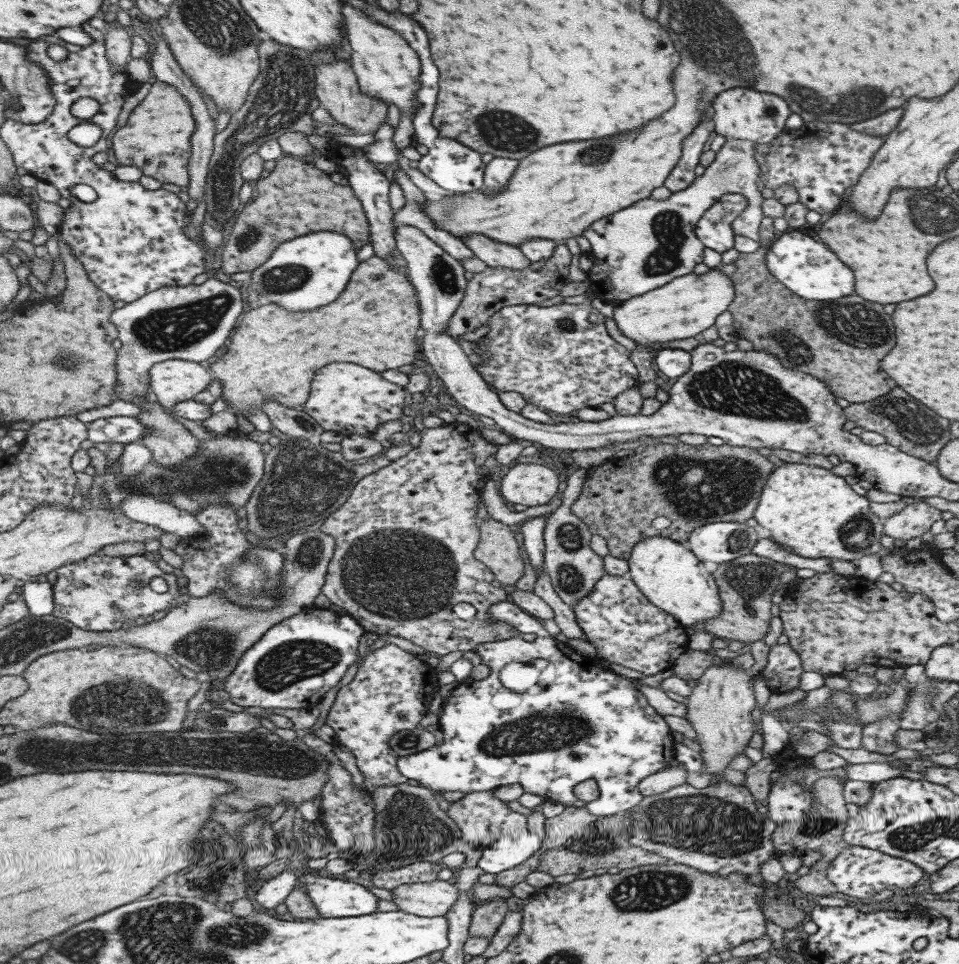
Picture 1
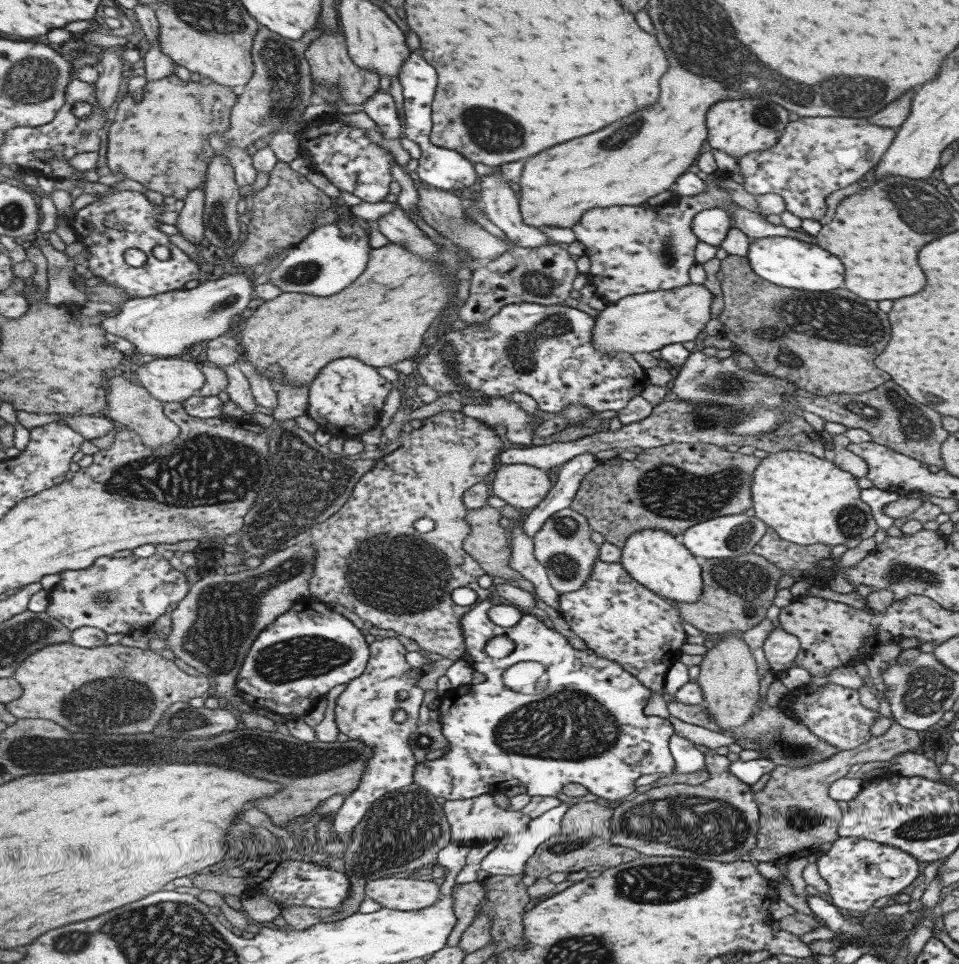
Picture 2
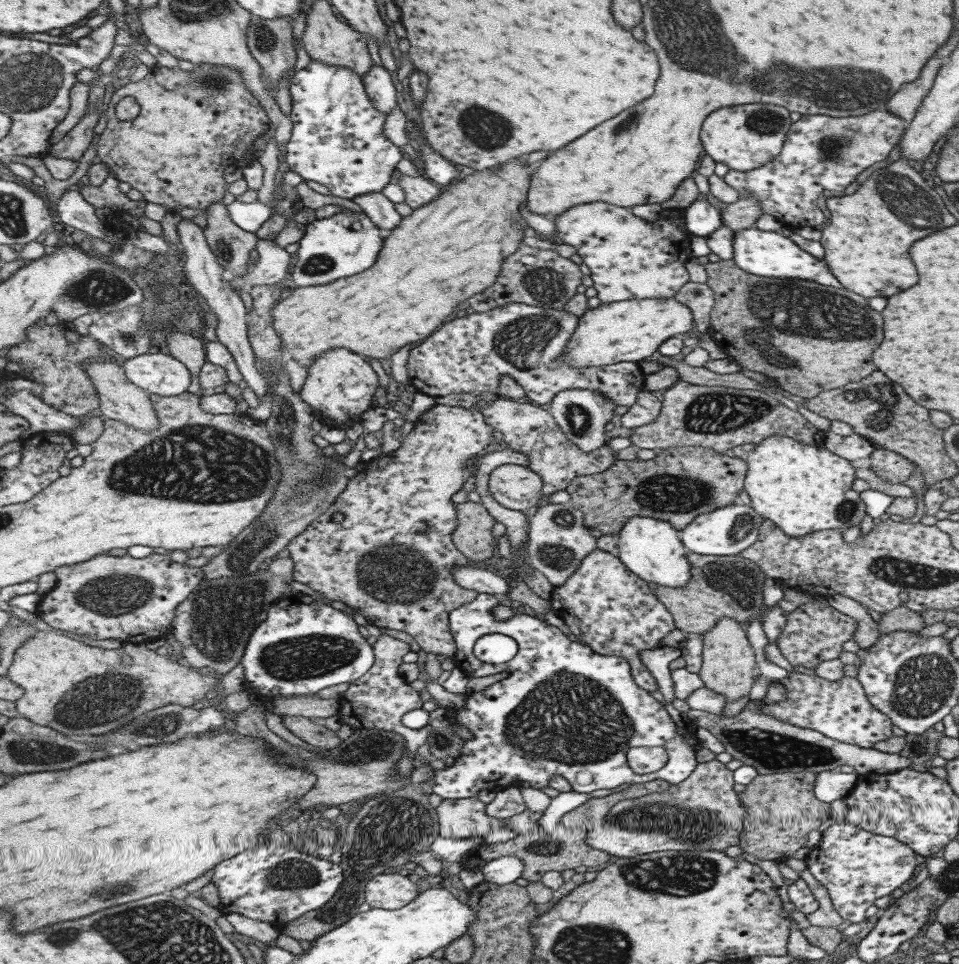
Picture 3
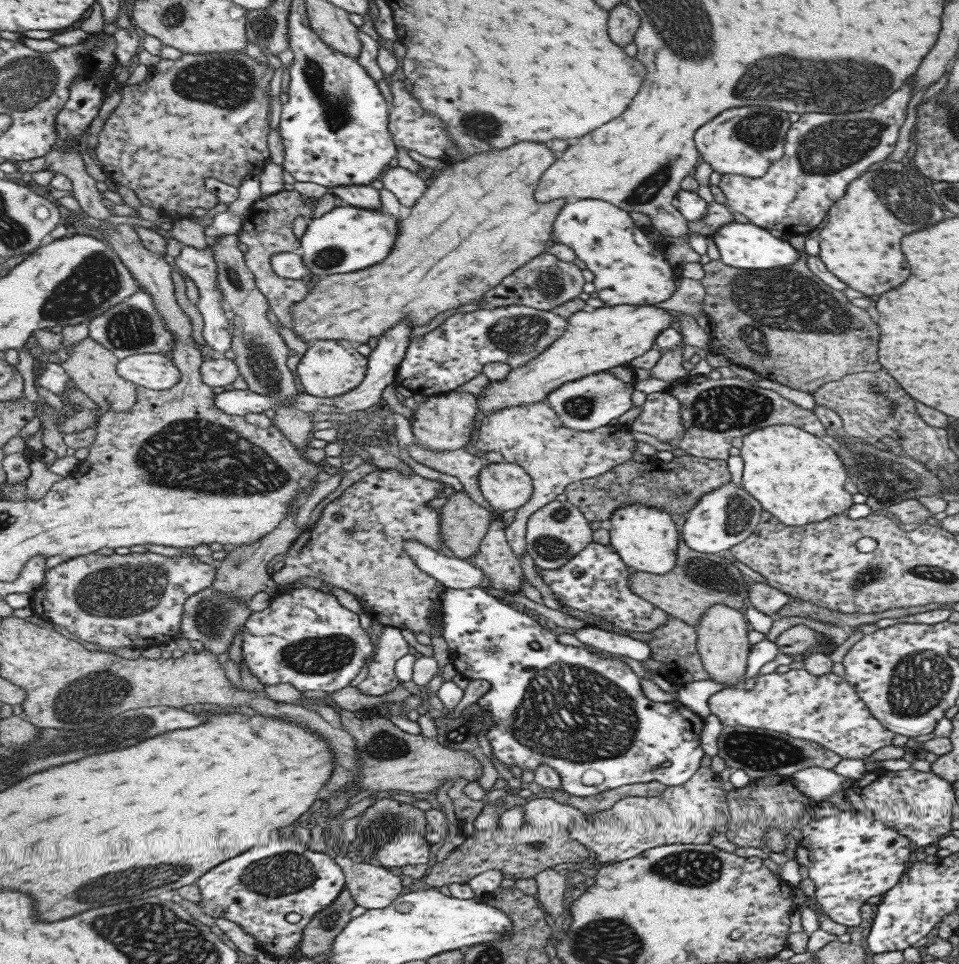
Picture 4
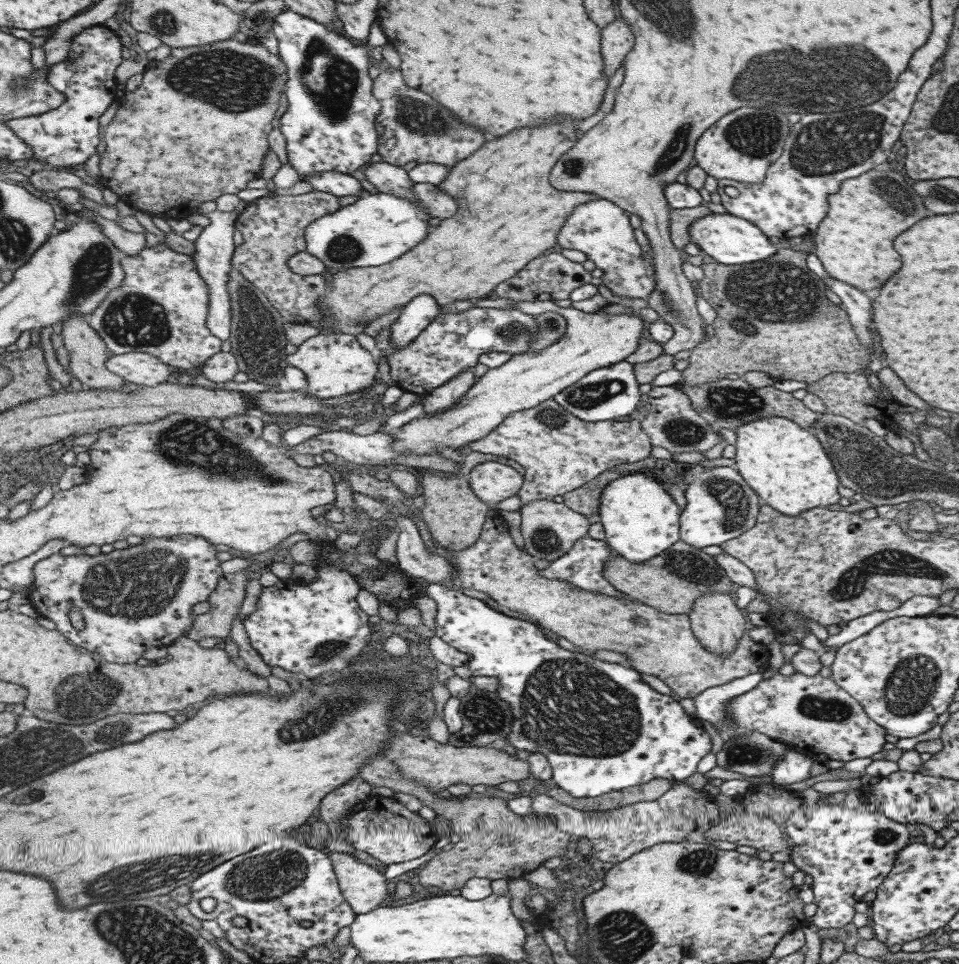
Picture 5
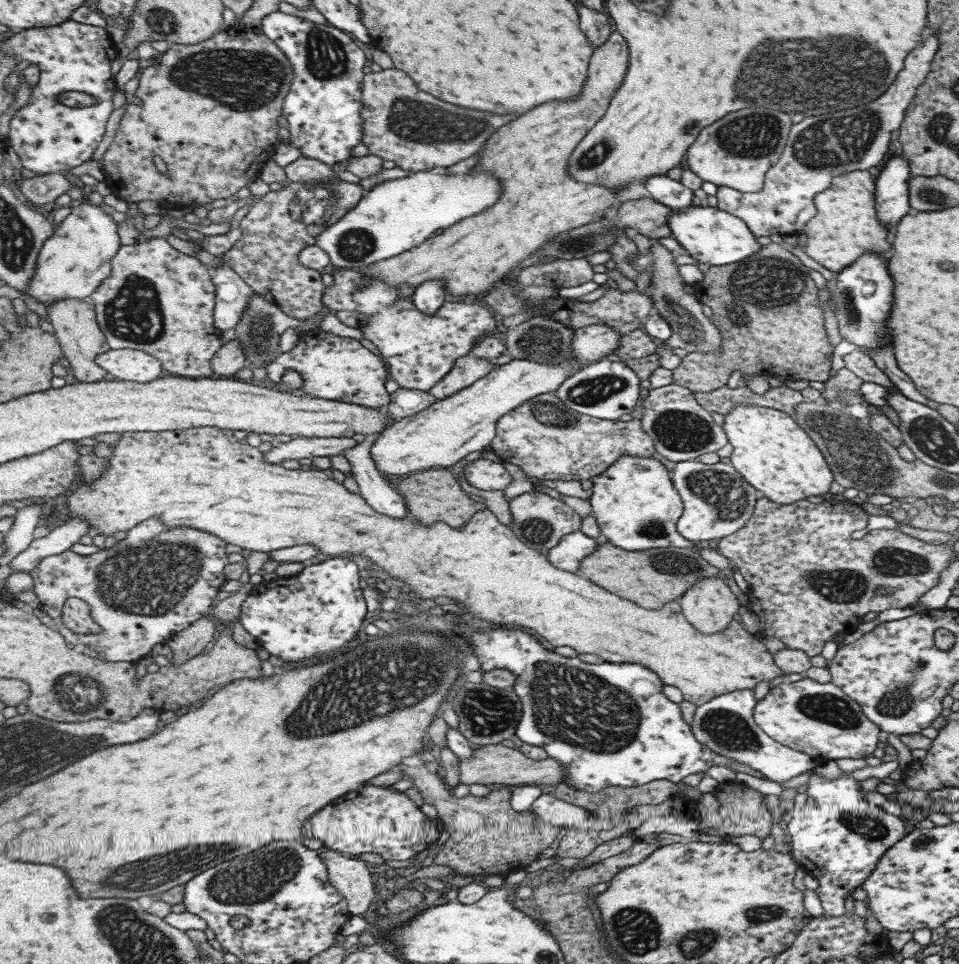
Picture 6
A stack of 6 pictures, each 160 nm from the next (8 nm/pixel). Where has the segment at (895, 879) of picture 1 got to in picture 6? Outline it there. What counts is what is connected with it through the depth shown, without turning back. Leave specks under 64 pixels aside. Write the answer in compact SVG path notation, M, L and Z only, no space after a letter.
M814 770L807 774L807 783L801 789L807 797L805 806L785 827L790 838L789 853L798 868L817 879L819 885L814 891L823 915L841 916L845 912L843 898L871 876L883 852L901 840L905 830L898 816L863 800L866 792L853 777L843 774L827 780Z

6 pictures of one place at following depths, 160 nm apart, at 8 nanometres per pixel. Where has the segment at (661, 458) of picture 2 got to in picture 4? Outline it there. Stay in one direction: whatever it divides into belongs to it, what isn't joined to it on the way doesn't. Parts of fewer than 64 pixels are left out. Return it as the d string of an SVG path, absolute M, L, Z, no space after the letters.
M691 455L675 457L669 462L650 458L647 463L623 462L599 476L572 482L562 493L569 504L578 508L587 523L599 521L606 525L615 508L629 503L655 507L671 516L687 512L702 494L729 482L729 477L725 460Z

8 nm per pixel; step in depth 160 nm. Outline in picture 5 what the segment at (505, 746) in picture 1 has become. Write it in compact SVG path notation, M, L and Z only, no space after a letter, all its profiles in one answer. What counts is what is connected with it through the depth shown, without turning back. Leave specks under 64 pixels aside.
M428 583L426 586L426 596L436 602L435 628L433 634L441 638L449 646L453 646L453 648L468 656L469 659L466 665L472 672L473 677L495 678L498 682L498 687L495 690L498 697L504 700L511 709L512 722L509 735L501 743L494 742L491 746L495 750L501 750L501 745L509 743L515 750L541 754L550 765L552 782L559 789L567 792L568 796L573 798L594 798L601 794L645 784L654 780L654 778L664 778L663 780L669 780L672 784L679 783L684 778L687 778L687 776L691 776L695 772L696 766L701 758L710 752L711 742L709 740L709 734L702 730L699 723L689 718L689 715L683 711L679 703L669 697L669 695L663 695L651 689L649 685L643 682L639 673L626 664L599 661L593 656L567 651L543 635L538 625L510 617L510 613L506 611L504 613L494 611L479 599L463 595L459 589L450 588L446 585Z

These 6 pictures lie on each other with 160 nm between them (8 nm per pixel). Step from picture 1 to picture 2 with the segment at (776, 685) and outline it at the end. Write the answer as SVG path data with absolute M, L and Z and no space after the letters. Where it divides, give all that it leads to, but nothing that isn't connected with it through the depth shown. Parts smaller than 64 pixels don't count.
M775 627L768 633L761 648L769 670L781 674L794 665L799 643L795 636L785 632L781 627Z

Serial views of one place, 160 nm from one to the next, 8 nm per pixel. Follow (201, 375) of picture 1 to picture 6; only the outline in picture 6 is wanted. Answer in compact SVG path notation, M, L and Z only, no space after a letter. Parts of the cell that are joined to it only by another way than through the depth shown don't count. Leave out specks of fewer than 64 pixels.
M111 349L99 355L97 362L118 381L151 383L163 376L162 361L144 350Z

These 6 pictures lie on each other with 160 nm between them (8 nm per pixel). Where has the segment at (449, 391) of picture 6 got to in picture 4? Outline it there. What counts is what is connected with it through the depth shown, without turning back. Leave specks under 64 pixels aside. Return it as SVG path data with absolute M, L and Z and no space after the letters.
M451 391L447 394L431 395L412 412L411 430L414 442L432 451L461 449L472 440L478 424L476 398L467 392Z

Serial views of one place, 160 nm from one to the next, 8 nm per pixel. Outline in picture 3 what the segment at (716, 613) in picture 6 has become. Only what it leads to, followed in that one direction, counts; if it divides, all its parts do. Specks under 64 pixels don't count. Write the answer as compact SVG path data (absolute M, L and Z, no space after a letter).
M721 618L701 635L702 663L696 672L704 682L704 687L724 696L726 702L745 696L752 687L753 675L757 674L754 650L747 640L745 631L736 620Z

